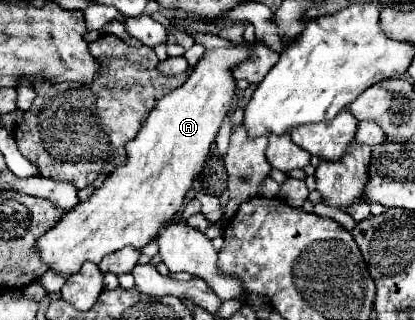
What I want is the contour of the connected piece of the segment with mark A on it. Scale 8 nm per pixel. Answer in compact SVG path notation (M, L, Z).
M243 43L231 49L205 51L189 79L157 103L137 137L127 141L127 163L107 175L103 185L97 187L87 201L67 211L63 219L37 241L37 251L49 269L69 277L77 273L85 261L99 263L107 253L115 253L127 245L143 249L157 237L157 231L181 211L185 193L209 159L211 143L229 113L235 93L231 69L249 57L247 47L249 45Z

